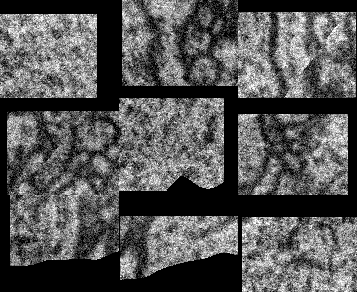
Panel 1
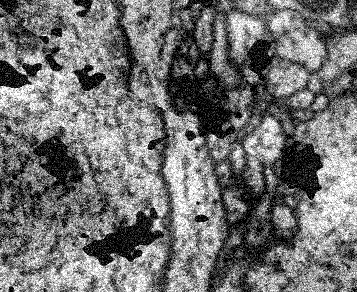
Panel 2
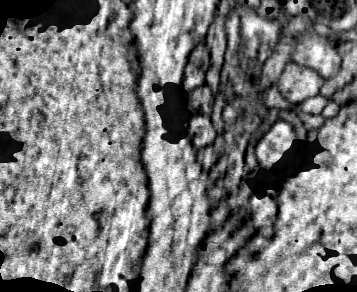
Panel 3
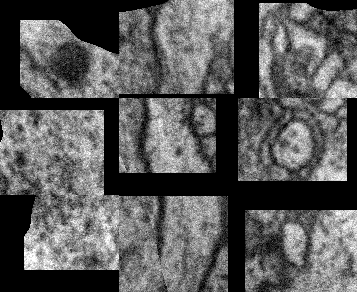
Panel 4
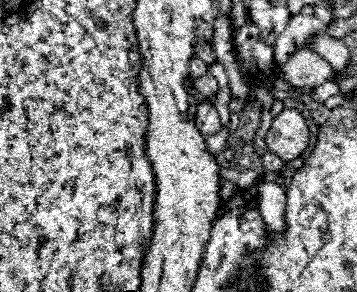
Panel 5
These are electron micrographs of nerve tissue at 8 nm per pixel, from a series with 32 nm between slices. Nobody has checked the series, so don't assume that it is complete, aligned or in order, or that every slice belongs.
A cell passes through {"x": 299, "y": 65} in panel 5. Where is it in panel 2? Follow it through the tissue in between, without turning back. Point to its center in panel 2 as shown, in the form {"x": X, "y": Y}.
{"x": 284, "y": 79}

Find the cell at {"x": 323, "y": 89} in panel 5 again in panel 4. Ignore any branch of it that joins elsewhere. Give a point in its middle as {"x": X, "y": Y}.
{"x": 329, "y": 105}

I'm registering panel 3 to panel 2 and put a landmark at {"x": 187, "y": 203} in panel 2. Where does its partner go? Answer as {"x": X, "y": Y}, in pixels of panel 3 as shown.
{"x": 168, "y": 190}

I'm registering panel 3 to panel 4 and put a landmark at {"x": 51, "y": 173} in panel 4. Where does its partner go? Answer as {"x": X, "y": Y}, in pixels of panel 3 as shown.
{"x": 31, "y": 124}

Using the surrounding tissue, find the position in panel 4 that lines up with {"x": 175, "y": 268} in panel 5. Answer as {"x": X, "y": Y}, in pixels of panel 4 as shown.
{"x": 178, "y": 289}

